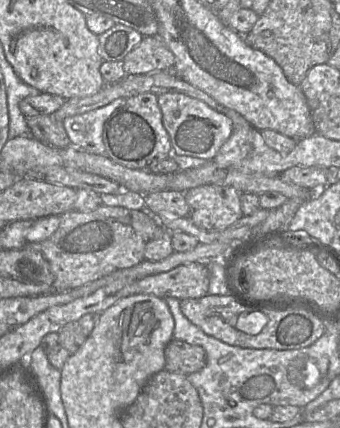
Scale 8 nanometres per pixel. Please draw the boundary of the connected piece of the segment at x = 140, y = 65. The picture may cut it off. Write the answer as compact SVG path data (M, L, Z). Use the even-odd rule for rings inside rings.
M145 36L122 60L126 75L173 69L175 57L158 36Z

